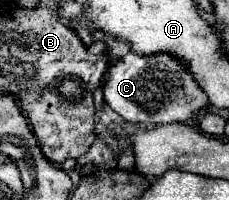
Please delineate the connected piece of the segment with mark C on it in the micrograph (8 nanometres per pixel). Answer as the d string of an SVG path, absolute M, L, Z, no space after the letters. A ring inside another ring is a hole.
M128 53L120 57L104 75L102 91L106 103L130 123L184 123L200 113L200 109L210 107L208 97L196 83L194 75L188 71L184 59L172 53L138 55Z

